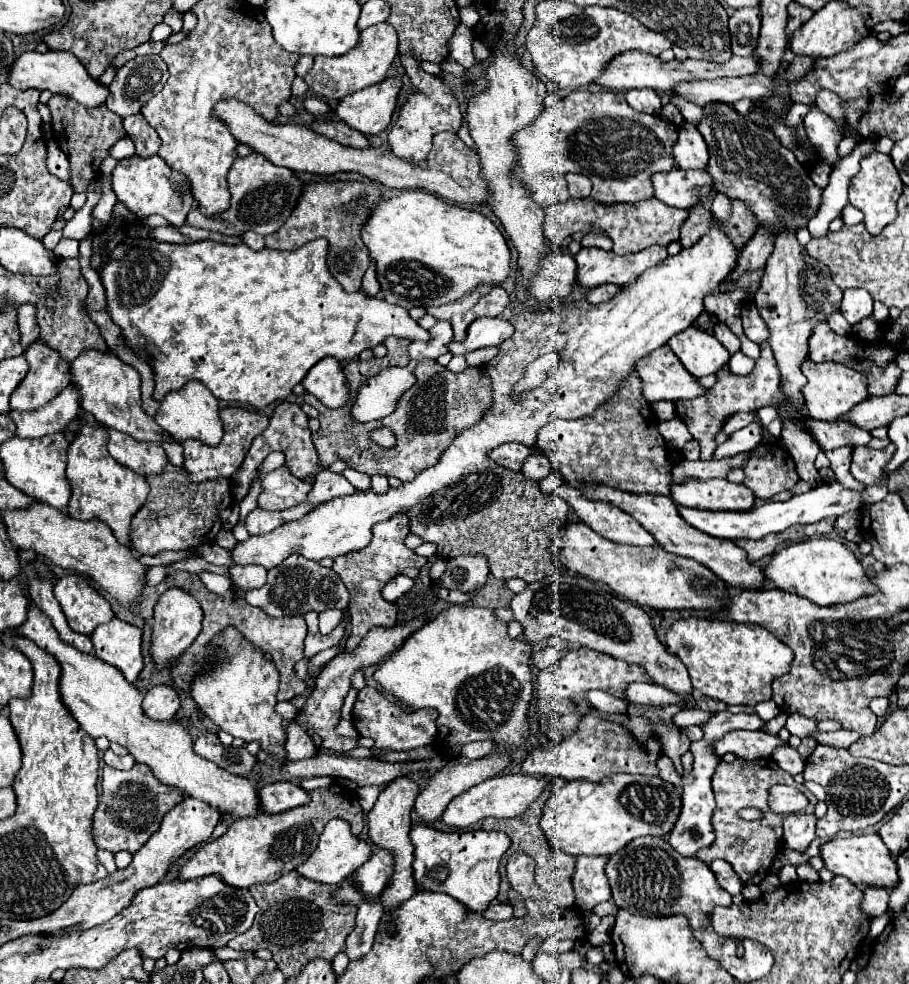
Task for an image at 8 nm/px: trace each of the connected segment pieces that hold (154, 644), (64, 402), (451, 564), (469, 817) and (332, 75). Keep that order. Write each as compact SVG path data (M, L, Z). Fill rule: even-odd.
M168 590L160 596L158 604L154 606L154 616L152 616L150 654L152 654L152 660L154 660L154 670L168 668L174 660L180 658L180 654L200 634L200 628L202 628L200 622L202 622L200 604L190 594L184 594L184 590Z
M68 386L56 398L52 398L46 406L40 406L36 410L28 410L28 412L10 410L8 416L16 424L18 438L42 438L46 434L62 432L64 426L72 418L76 418L78 410L80 408L78 408L76 390L72 390L72 386Z
M460 556L448 560L448 568L438 580L438 586L448 590L472 592L484 586L488 578L488 562L480 556Z
M502 774L496 778L490 778L482 784L476 784L474 788L462 792L460 796L456 796L448 808L442 814L442 820L446 826L460 830L460 828L468 828L472 824L476 824L478 820L484 820L488 816L494 818L512 818L514 814L522 814L532 802L534 798L546 788L546 784L554 780L554 778L536 778L536 776L524 776L524 774Z
M382 22L382 24L376 24L372 28L366 28L360 34L356 48L352 48L344 56L336 56L336 58L316 56L312 70L304 76L304 80L314 90L314 94L318 98L340 100L352 92L358 92L362 88L368 88L372 84L382 82L386 78L386 72L388 72L392 60L396 58L396 54L398 54L396 30L388 22Z

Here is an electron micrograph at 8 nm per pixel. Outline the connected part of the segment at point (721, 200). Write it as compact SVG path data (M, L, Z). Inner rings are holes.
M716 194L714 202L712 202L712 214L716 220L726 220L728 218L728 208L730 208L730 200L724 194Z

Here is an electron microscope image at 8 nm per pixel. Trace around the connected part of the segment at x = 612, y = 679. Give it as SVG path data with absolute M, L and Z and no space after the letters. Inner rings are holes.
M576 648L566 652L552 668L538 672L536 676L536 702L534 706L538 708L538 716L548 718L548 732L546 738L548 742L556 744L562 738L568 738L576 732L582 716L586 716L592 706L586 700L588 690L604 690L612 694L614 698L624 700L624 690L628 682L652 682L644 670L644 666L638 664L628 664L624 660L616 660L608 654L600 654L596 650L588 648Z

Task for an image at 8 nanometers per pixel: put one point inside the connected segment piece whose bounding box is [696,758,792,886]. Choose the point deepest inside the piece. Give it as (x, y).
(749, 847)

